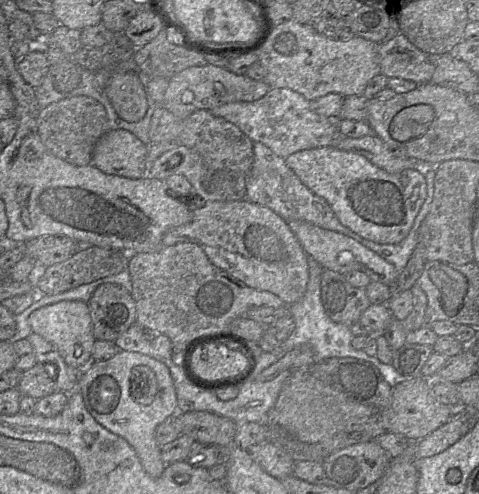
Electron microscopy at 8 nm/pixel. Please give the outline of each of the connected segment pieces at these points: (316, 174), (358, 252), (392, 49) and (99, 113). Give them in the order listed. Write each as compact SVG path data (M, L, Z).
M336 147L301 150L285 161L306 187L328 202L344 226L379 244L401 242L427 197L426 179L419 170L388 173L363 155Z
M290 221L287 223L308 257L315 260L323 269L330 269L341 274L359 270L366 273L371 281L382 282L389 286L395 283L399 275L395 266L353 238L305 221Z
M402 33L396 34L392 38L386 38L383 42L378 43L378 58L379 58L379 64L380 64L380 72L384 75L386 75L388 78L397 77L397 78L403 78L406 80L411 80L416 82L417 84L424 84L431 81L431 78L433 76L433 73L435 71L435 65L433 63L433 56L439 56L439 55L430 55L421 49L417 48L414 44L412 44Z
M71 96L40 109L37 115L38 134L42 143L56 157L76 166L91 163L92 151L99 138L109 130L104 106L88 96Z

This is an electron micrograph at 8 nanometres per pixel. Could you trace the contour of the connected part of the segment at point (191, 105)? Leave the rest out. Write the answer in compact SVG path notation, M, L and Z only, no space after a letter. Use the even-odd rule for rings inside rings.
M212 64L188 67L169 79L162 103L159 104L178 118L186 118L197 110L212 110L229 102L251 102L263 97L270 86L248 75L239 75L228 68Z

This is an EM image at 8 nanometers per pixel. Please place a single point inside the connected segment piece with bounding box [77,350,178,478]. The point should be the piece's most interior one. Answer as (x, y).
(105, 386)

